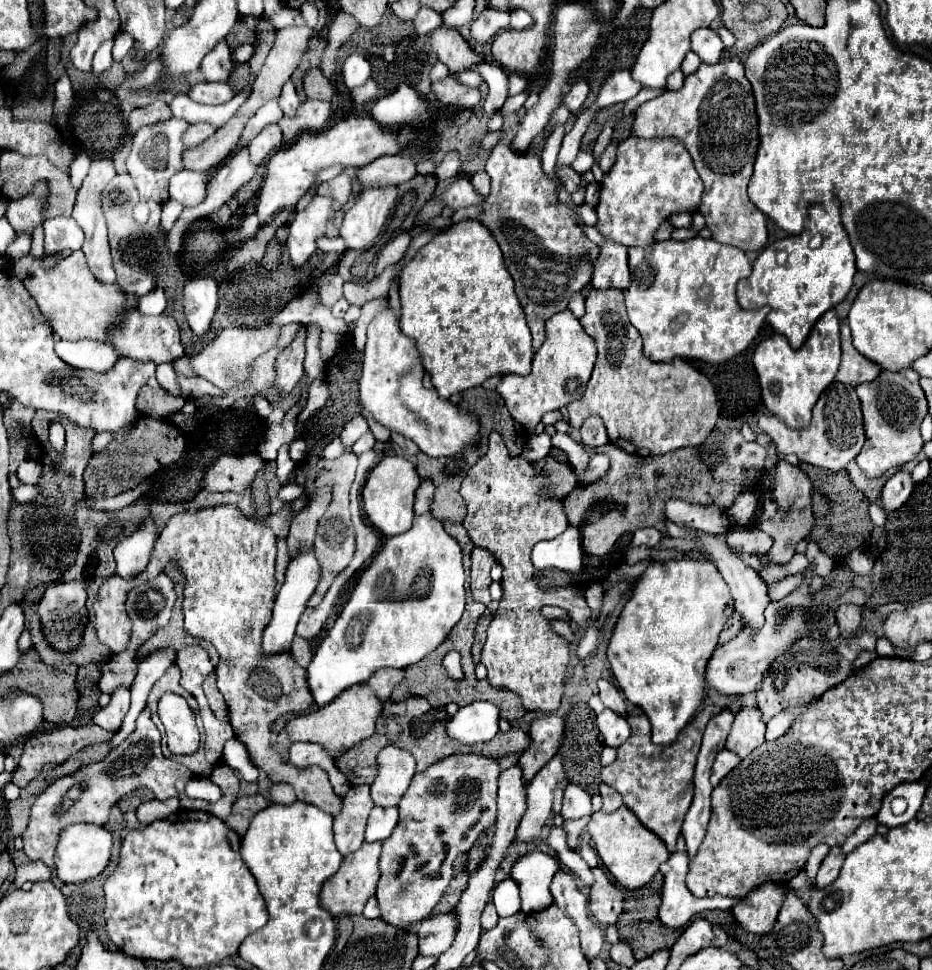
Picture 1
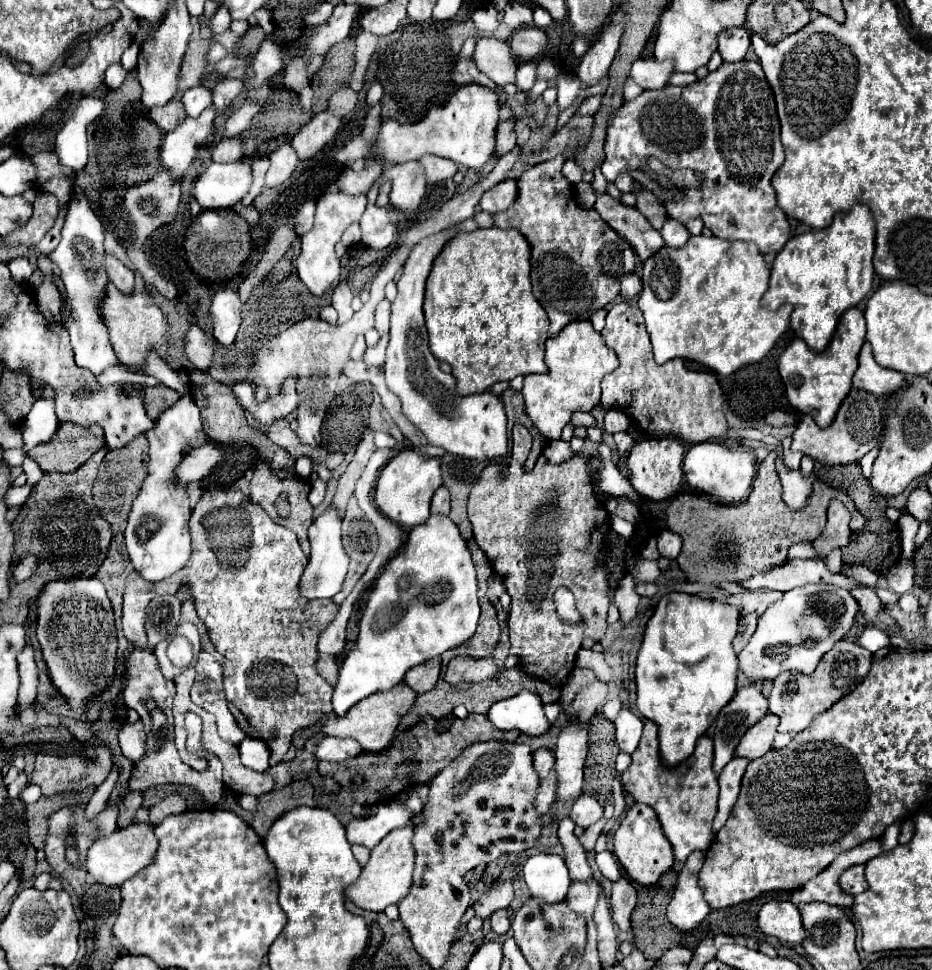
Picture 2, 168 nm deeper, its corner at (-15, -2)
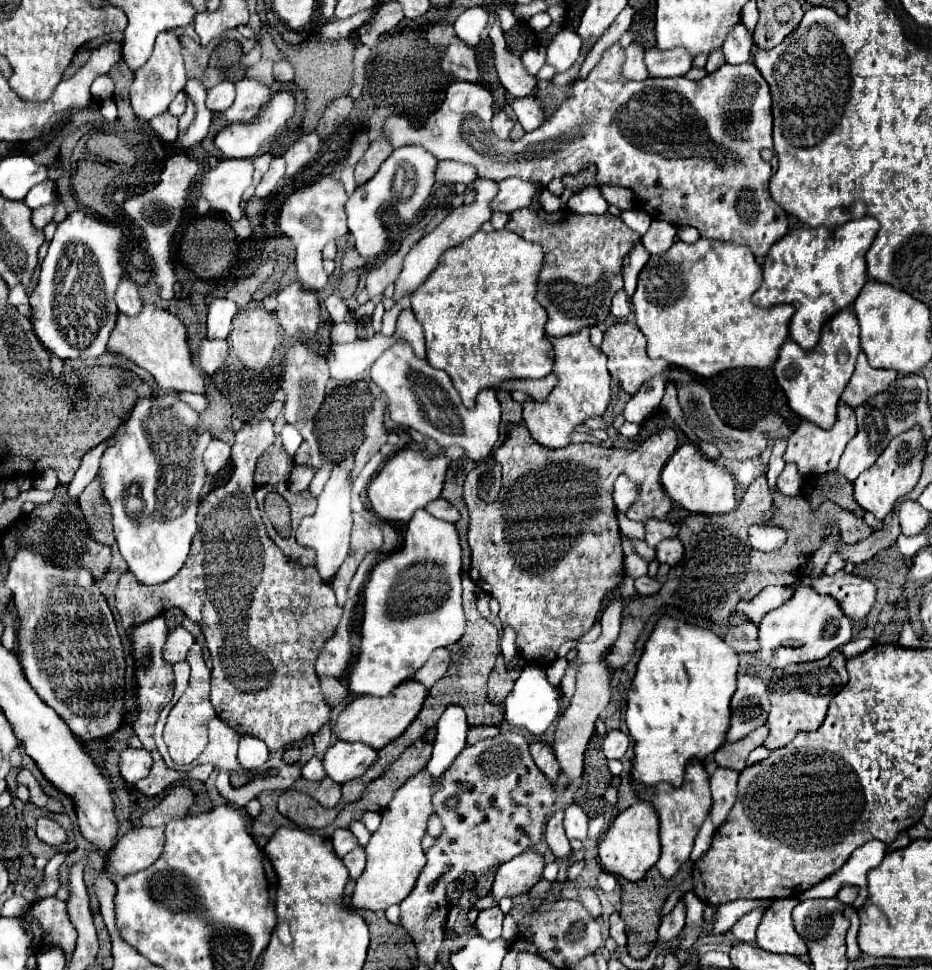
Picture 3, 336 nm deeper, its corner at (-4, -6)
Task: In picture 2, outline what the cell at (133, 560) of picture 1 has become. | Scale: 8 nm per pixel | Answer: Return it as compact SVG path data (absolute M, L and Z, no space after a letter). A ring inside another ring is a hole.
M190 394L182 396L174 406L164 410L164 414L156 420L156 428L148 430L150 442L150 464L148 464L148 478L144 480L138 498L132 504L132 512L128 516L126 526L126 550L138 574L148 582L158 582L174 572L178 572L188 556L190 556L190 534L188 534L188 520L190 520L190 506L186 496L186 486L172 480L172 470L180 464L182 456L190 450L190 440L202 428L200 410L196 408ZM146 520L154 520L158 528L148 532L146 538L138 536L138 528L146 524Z

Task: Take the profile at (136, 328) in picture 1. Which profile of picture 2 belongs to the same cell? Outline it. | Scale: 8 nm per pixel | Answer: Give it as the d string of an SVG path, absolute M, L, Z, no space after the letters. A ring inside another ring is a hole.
M194 324L192 328L188 328L184 338L184 354L194 368L208 370L214 354L214 340Z

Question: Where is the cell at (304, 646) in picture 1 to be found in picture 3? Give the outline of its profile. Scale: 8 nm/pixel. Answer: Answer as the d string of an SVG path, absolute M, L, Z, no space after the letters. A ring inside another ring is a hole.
M321 678L321 690L325 696L325 702L335 708L341 702L345 702L347 696L347 686L341 680L333 680L333 678Z

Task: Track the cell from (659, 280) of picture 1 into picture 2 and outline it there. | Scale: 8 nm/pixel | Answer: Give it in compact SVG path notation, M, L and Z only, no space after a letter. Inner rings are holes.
M692 236L682 248L662 246L656 254L646 258L642 262L644 290L640 292L636 304L644 312L656 364L664 364L672 358L686 358L728 376L740 366L760 362L786 332L792 312L790 304L780 306L776 312L760 306L760 298L768 290L768 278L770 270L756 244L728 242L716 236Z

